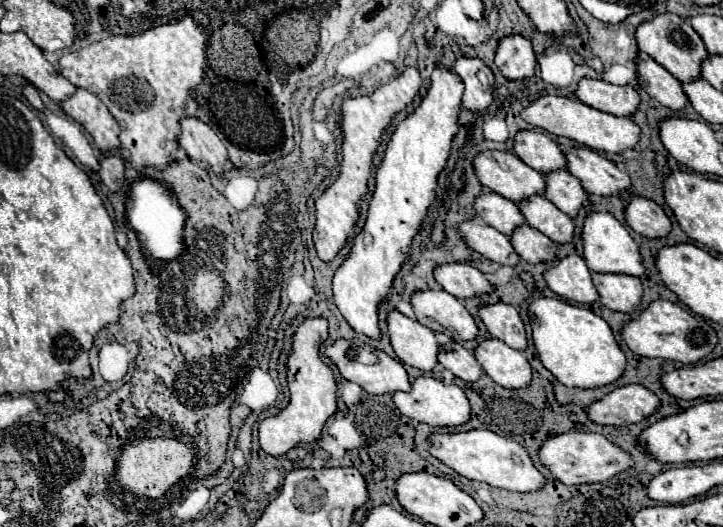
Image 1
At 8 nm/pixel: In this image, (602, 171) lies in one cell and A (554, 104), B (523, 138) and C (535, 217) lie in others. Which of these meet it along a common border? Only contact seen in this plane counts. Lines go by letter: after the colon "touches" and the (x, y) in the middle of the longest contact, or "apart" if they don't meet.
A: touches (591, 148)
B: touches (567, 159)
C: apart

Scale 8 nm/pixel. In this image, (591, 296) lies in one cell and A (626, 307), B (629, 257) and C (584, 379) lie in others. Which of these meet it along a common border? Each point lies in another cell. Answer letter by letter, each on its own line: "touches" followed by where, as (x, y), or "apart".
A: touches (595, 286)
B: touches (587, 265)
C: touches (572, 302)

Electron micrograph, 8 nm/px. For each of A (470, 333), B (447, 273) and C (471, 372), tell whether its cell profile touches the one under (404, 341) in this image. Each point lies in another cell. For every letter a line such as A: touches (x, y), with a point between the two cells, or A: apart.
A: touches (425, 325)
B: apart
C: touches (437, 355)

